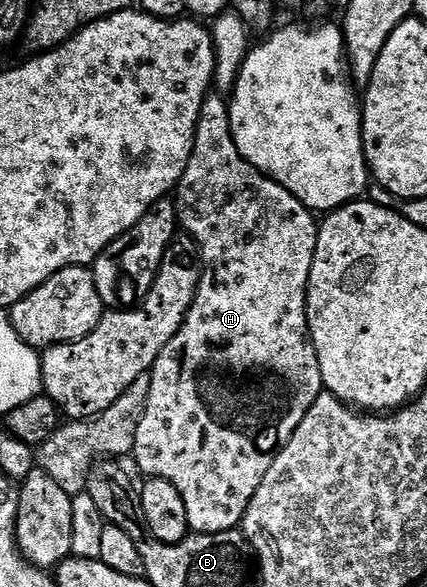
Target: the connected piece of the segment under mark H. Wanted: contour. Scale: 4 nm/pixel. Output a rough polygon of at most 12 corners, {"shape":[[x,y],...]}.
{"shape":[[205,98],[175,188],[202,266],[131,455],[240,528],[323,393],[319,223]]}

